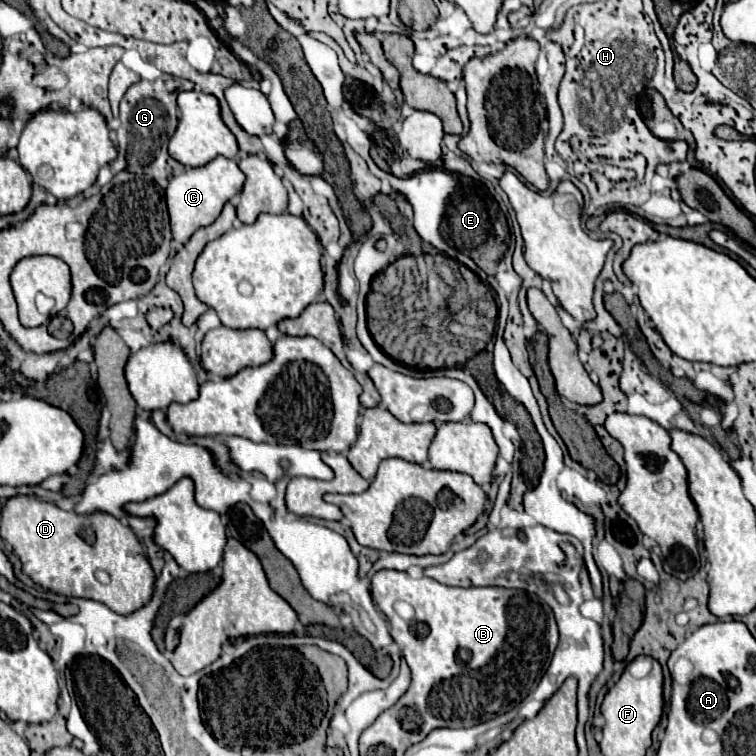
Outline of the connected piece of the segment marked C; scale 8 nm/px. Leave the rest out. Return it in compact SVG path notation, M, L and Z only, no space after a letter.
M216 157L202 167L186 169L184 173L172 177L166 187L166 205L174 239L186 243L194 231L212 225L220 215L224 203L232 199L242 189L242 185L244 185L244 173L238 169L236 161L226 157Z

